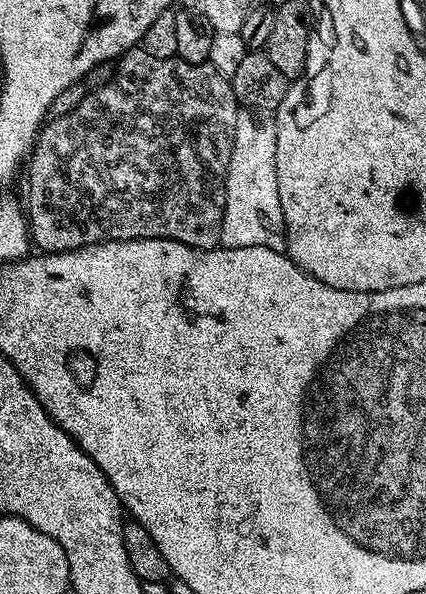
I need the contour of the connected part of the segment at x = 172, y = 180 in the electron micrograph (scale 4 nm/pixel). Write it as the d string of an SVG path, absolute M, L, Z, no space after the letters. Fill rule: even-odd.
M141 45L131 47L117 60L116 77L108 85L87 90L84 101L72 109L72 113L54 115L38 132L34 140L34 150L28 156L30 167L30 192L26 195L30 238L39 252L75 251L93 243L111 243L112 241L132 241L133 239L167 239L180 241L189 247L208 249L222 242L222 222L226 204L226 174L228 161L234 148L236 117L240 104L234 95L234 87L229 78L219 73L207 61L189 63L180 58L157 59L144 50Z

